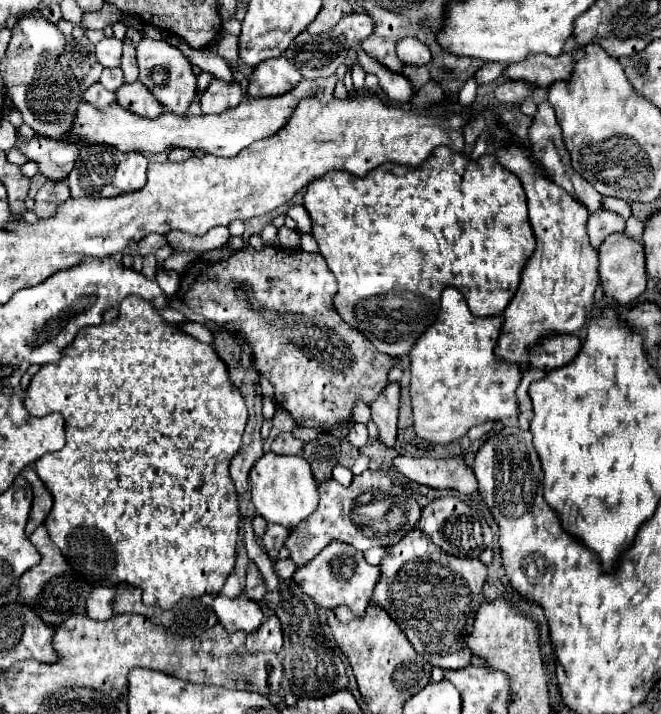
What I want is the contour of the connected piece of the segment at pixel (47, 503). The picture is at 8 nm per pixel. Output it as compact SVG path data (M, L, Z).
M25 467L21 471L21 475L29 481L29 485L33 489L33 507L31 507L31 513L29 513L27 527L25 527L25 531L31 535L45 521L49 509L53 507L53 497L47 491L47 487L43 485L43 481L37 477L37 473L35 473L33 467Z

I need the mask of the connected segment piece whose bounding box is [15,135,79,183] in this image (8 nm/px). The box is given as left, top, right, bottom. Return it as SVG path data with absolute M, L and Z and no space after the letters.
M35 135L29 141L17 139L15 147L29 159L39 165L41 175L49 181L63 181L71 173L75 159L79 155L79 147L67 141L55 141L49 137Z

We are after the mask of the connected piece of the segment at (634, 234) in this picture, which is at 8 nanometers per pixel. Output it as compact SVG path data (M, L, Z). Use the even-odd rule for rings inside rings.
M635 215L627 219L627 225L625 225L625 237L633 239L633 241L641 241L641 235L643 235L643 221L639 221Z

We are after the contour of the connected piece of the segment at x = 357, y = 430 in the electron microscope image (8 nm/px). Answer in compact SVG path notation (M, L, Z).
M355 423L353 429L349 431L347 439L349 439L349 443L351 443L353 447L361 449L361 447L367 443L367 439L369 439L369 435L367 435L367 427L365 427L363 423Z

